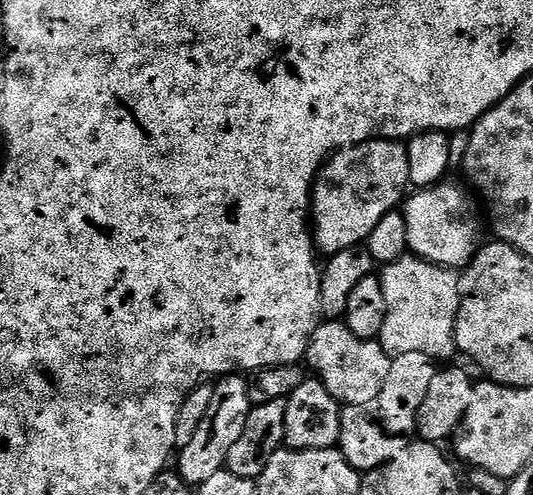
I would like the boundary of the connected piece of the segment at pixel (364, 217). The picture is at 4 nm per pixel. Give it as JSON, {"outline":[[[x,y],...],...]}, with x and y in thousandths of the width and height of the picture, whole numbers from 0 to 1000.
{"outline":[[[696,281],[636,301],[589,362],[585,463],[595,501],[625,515],[681,493],[705,467],[705,451],[749,420],[769,380],[769,305],[752,283]]]}

